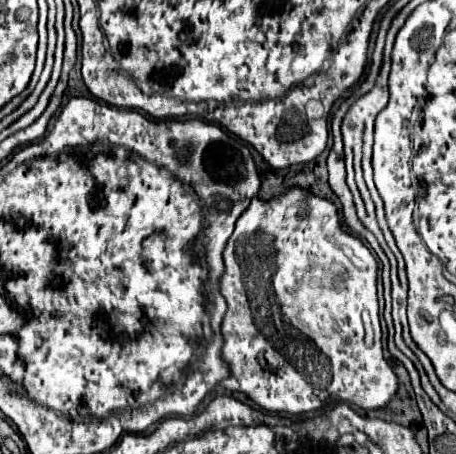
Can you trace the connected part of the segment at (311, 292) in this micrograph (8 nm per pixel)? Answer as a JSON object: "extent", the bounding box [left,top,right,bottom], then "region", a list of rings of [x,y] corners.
{"extent":[219,187,399,415],"region":[[[289,187],[289,189],[285,189],[279,197],[273,197],[273,199],[269,199],[269,201],[263,201],[263,199],[259,199],[259,197],[253,197],[253,199],[251,199],[251,205],[247,207],[247,211],[237,219],[235,231],[233,231],[233,235],[229,237],[227,245],[225,245],[225,251],[223,251],[225,271],[223,271],[223,275],[219,277],[219,291],[221,291],[221,295],[223,295],[225,301],[227,301],[227,313],[225,313],[223,323],[221,323],[221,333],[223,333],[221,359],[229,365],[231,375],[229,375],[229,379],[221,381],[221,385],[223,385],[225,389],[245,393],[253,403],[256,403],[259,407],[271,413],[283,412],[291,413],[291,415],[301,415],[301,413],[315,411],[315,409],[321,409],[321,407],[331,405],[331,403],[353,403],[353,405],[357,405],[357,407],[361,407],[361,409],[367,409],[367,411],[383,409],[383,407],[393,399],[393,395],[397,393],[399,381],[397,381],[397,375],[393,373],[391,365],[387,363],[387,361],[392,360],[392,356],[387,348],[388,329],[383,317],[385,301],[381,278],[381,262],[374,252],[373,254],[377,261],[373,259],[371,251],[369,251],[355,235],[349,235],[349,233],[343,231],[350,230],[344,225],[343,218],[339,219],[337,208],[339,212],[341,212],[341,204],[334,193],[333,197],[329,197],[328,200],[330,201],[327,201],[327,199],[323,199],[323,197],[317,197],[317,195],[305,193],[305,191],[307,191],[307,189],[301,189],[301,187]]]}

